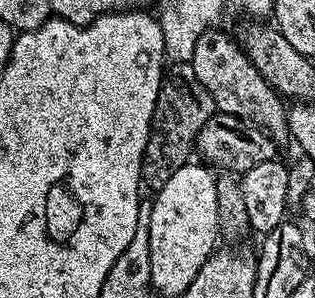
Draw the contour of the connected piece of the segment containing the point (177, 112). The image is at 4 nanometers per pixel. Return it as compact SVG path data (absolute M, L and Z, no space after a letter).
M190 62L173 64L162 80L148 145L142 158L142 181L147 188L151 187L151 192L157 193L164 185L168 185L168 177L172 177L172 173L176 173L176 169L183 167L191 158L200 129L204 129L204 125L215 114L213 99L204 85L198 83Z

